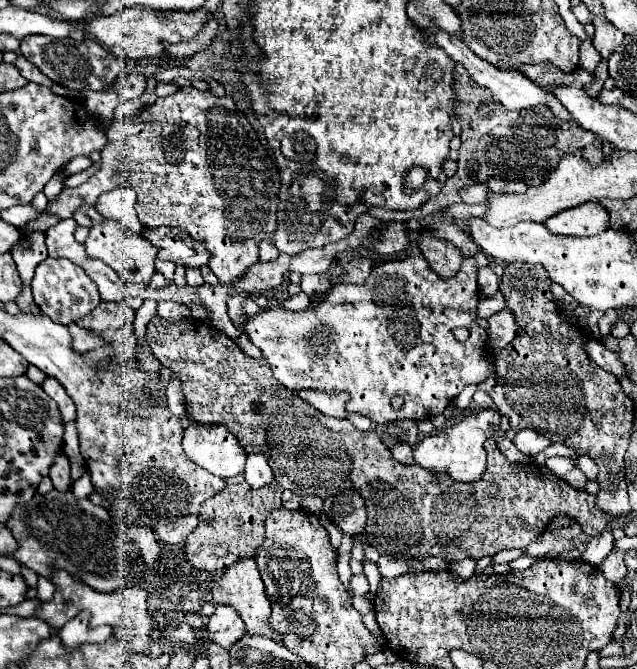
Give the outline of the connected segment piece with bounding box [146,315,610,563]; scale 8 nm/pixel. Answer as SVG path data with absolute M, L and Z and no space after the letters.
M154 315L146 329L146 343L154 357L180 379L186 413L192 421L198 425L224 425L238 439L246 453L264 453L272 465L278 485L292 491L294 495L314 495L324 499L336 491L356 489L366 501L368 521L364 535L368 545L376 547L380 555L390 555L396 559L440 557L448 563L462 561L466 557L492 557L502 549L528 547L560 513L566 513L570 519L574 519L586 535L600 535L608 525L610 515L596 509L594 495L582 489L572 489L566 481L552 475L544 465L510 463L498 451L494 439L488 439L484 445L488 453L488 467L482 479L476 483L456 483L446 475L428 473L418 465L398 463L374 431L358 431L348 419L332 419L322 415L312 405L302 401L298 393L282 389L282 385L274 379L270 365L262 357L252 359L244 355L230 337L212 325L204 325L200 319L166 321L160 315Z

